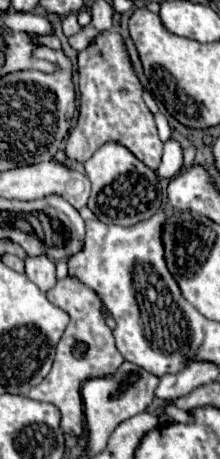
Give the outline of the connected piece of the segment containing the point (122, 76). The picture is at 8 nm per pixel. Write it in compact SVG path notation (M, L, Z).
M116 30L100 32L84 50L78 52L80 110L74 130L66 138L64 154L84 164L102 144L118 142L126 146L140 162L156 170L162 156L162 142L156 132L154 116L142 100L142 84L132 70L124 38Z

